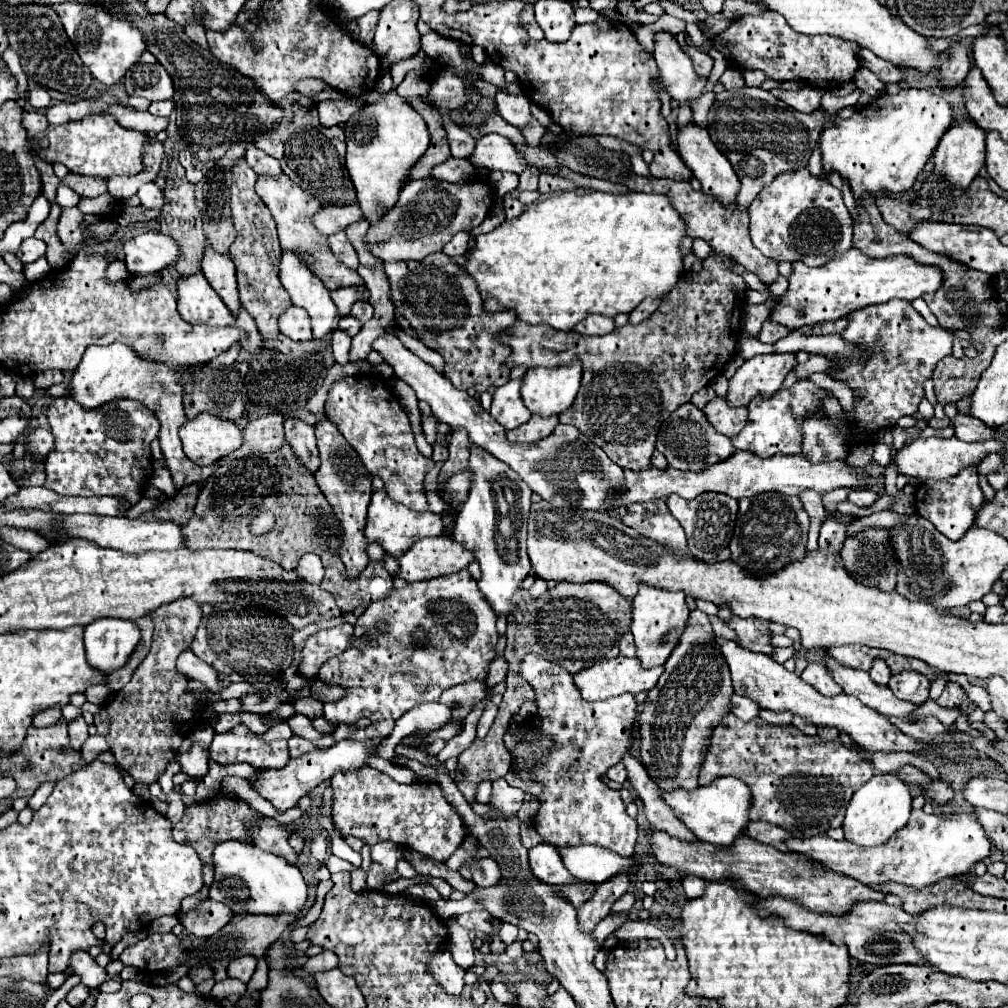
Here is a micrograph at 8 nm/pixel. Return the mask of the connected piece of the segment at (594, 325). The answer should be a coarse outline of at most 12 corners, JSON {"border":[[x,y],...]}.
{"border":[[590,314],[574,330],[580,334],[610,334],[614,320]]}

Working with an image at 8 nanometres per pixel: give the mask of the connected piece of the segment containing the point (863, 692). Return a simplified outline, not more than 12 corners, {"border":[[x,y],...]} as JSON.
{"border":[[824,650],[824,664],[846,694],[884,714],[912,720],[918,708],[878,686],[864,670],[836,664]]}

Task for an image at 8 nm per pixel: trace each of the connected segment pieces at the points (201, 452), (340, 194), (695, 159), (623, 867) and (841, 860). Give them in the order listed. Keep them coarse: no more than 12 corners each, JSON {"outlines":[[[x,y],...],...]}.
{"outlines":[[[200,414],[180,428],[186,456],[212,466],[242,446],[234,422]],[[304,94],[254,146],[324,206],[354,204],[344,130]],[[704,126],[678,130],[678,154],[702,190],[734,204],[740,180]],[[596,844],[558,848],[574,878],[602,884],[640,866]],[[970,808],[912,810],[890,842],[788,838],[790,852],[870,888],[916,890],[990,856]]]}

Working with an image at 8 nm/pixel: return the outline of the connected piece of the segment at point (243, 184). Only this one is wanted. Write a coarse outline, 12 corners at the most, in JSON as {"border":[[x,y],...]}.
{"border":[[244,158],[230,206],[240,302],[264,340],[292,306],[278,280],[276,224]]}

